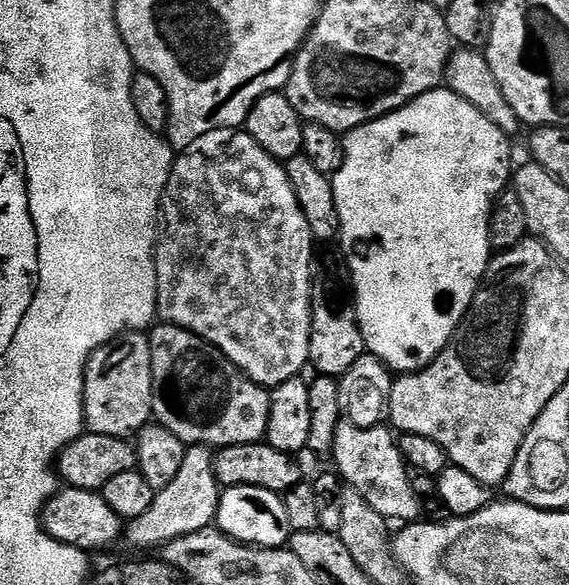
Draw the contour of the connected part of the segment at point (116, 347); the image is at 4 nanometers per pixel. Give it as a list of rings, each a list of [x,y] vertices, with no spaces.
[[[126,331],[89,356],[83,385],[85,426],[94,435],[132,436],[153,419],[151,345],[148,334]]]

